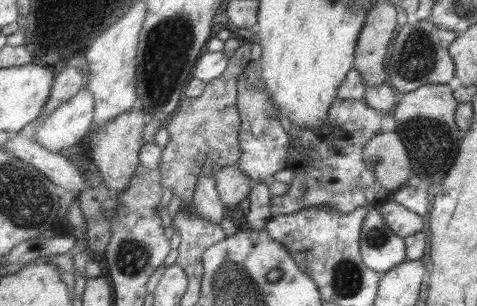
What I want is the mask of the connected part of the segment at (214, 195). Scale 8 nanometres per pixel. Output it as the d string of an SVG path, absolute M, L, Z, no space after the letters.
M203 172L199 173L190 207L197 216L220 225L222 213L226 211L226 207L220 201L214 177L207 176Z

